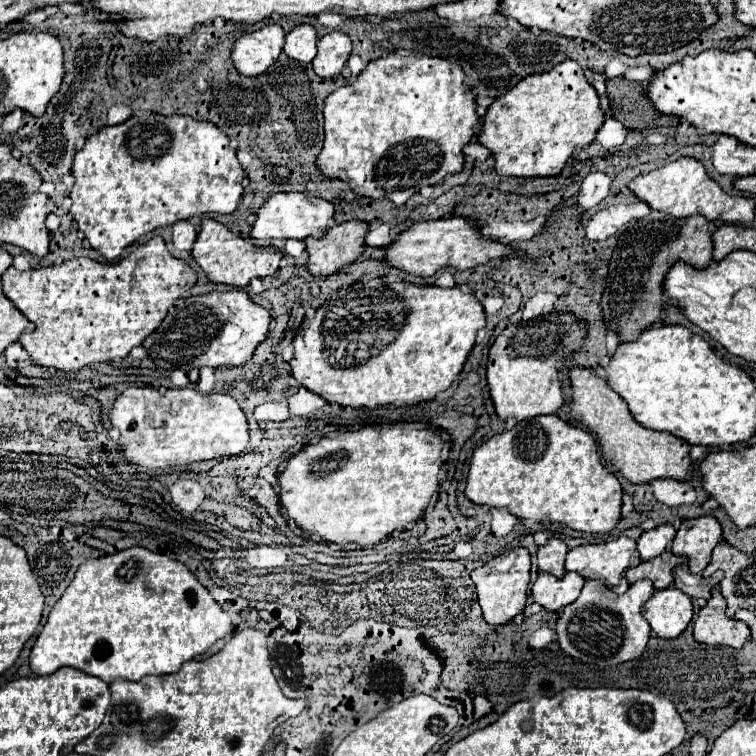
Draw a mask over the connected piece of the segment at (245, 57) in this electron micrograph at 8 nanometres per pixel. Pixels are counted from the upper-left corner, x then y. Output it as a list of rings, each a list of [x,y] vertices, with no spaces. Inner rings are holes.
[[[268,24],[234,42],[232,62],[240,74],[258,76],[278,60],[282,46],[284,30],[278,24]]]

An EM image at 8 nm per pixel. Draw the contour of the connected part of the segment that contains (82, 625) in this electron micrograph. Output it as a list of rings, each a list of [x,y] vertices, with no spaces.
[[[132,546],[80,564],[32,646],[30,668],[38,676],[50,676],[62,666],[72,666],[108,684],[118,678],[172,674],[228,630],[230,616],[186,564]]]

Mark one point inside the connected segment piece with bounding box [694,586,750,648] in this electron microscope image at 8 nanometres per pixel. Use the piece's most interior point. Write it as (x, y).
(712, 626)

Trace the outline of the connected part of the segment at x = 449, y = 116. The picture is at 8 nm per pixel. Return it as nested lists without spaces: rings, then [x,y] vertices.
[[[390,54],[368,62],[354,82],[334,90],[326,98],[324,148],[316,158],[316,166],[324,176],[344,180],[352,192],[364,198],[388,198],[396,206],[402,206],[422,186],[436,186],[444,176],[462,170],[462,148],[476,134],[476,122],[476,96],[464,84],[464,72],[456,64],[422,54]]]

